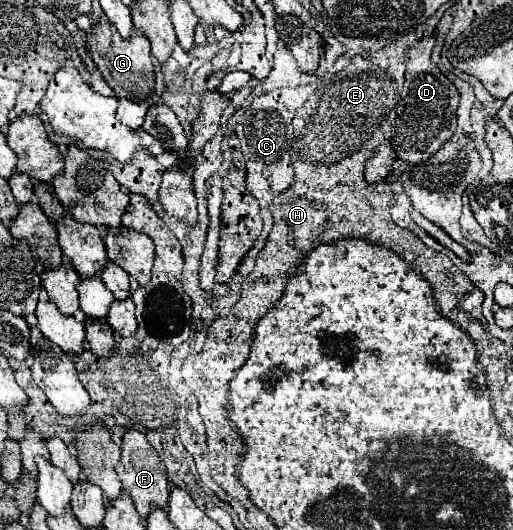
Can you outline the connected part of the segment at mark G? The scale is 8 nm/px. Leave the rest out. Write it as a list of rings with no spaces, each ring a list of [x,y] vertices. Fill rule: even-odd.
[[[103,18],[99,26],[93,26],[93,30],[87,34],[87,50],[95,60],[95,66],[103,74],[105,82],[115,90],[115,94],[127,100],[145,102],[155,94],[155,66],[151,58],[149,40],[133,30],[133,36],[129,40],[123,40],[119,32],[115,32],[115,26]]]

